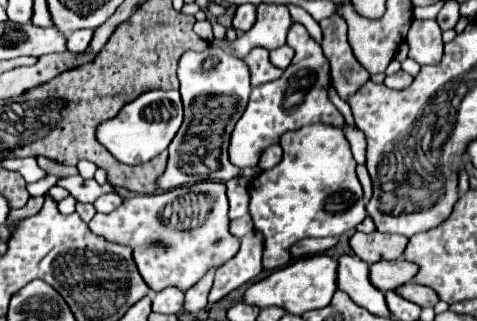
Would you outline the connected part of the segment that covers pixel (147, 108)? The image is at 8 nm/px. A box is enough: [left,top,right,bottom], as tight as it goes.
[97,90,183,164]

